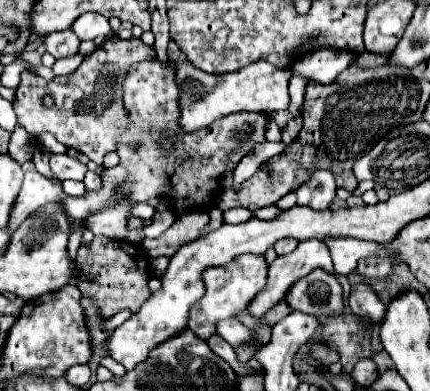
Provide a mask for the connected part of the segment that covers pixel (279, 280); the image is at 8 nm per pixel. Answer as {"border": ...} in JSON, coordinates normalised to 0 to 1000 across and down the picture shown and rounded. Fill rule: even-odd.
{"border":[[[707,614],[688,629],[684,645],[647,655],[623,685],[623,726],[619,737],[586,767],[577,798],[605,813],[619,793],[628,793],[647,767],[660,762],[665,742],[702,706],[726,691],[753,691],[777,701],[777,680],[767,665],[763,629],[744,614]]]}

